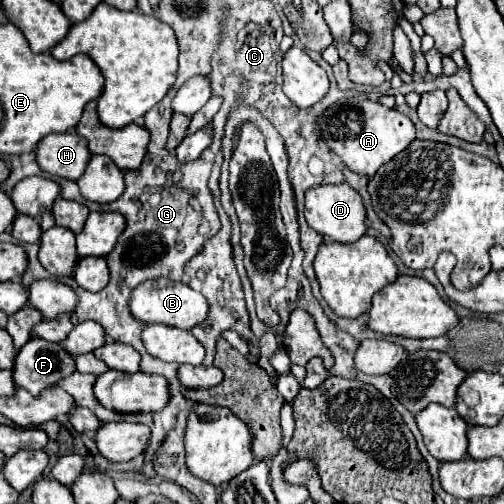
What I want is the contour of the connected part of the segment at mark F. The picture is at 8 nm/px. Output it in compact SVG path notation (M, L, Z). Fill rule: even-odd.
M33 336L15 356L13 382L31 394L39 394L71 372L75 372L75 360L59 344Z

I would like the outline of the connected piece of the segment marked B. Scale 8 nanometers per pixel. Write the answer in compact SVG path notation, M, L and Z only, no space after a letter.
M157 278L155 282L153 280L141 282L131 292L129 308L131 308L133 318L137 318L141 322L147 322L147 324L159 322L159 324L165 324L165 326L181 328L181 330L189 330L189 328L201 324L207 316L207 300L199 292L191 290L187 284L173 282L169 278Z

